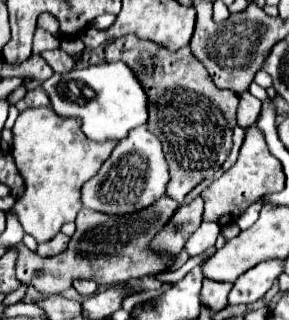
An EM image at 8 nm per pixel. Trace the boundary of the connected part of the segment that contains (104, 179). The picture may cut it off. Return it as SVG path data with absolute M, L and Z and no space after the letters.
M139 125L131 129L123 141L117 143L115 151L103 163L99 173L83 185L83 207L111 215L133 213L145 209L145 205L151 205L161 195L165 195L167 181L169 171L165 155L161 151L161 141L147 129L147 125Z

